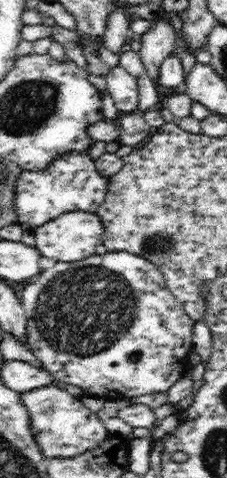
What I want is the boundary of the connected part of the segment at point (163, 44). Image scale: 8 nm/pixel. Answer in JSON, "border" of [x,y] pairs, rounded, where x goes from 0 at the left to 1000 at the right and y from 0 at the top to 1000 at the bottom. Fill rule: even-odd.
{"border":[[[731,36],[678,42],[678,52],[621,75],[617,92],[621,100],[608,111],[639,149],[718,199],[722,188],[714,180],[700,180],[692,163],[714,128],[775,103],[767,52]]]}

